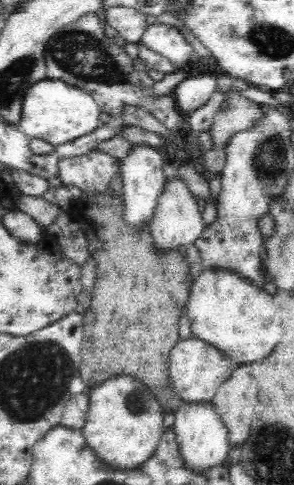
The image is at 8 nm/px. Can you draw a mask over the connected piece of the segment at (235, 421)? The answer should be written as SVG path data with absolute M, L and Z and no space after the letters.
M250 366L236 368L223 382L211 400L214 410L228 430L228 441L232 448L242 448L250 437L254 406L256 406L257 387L250 376Z

